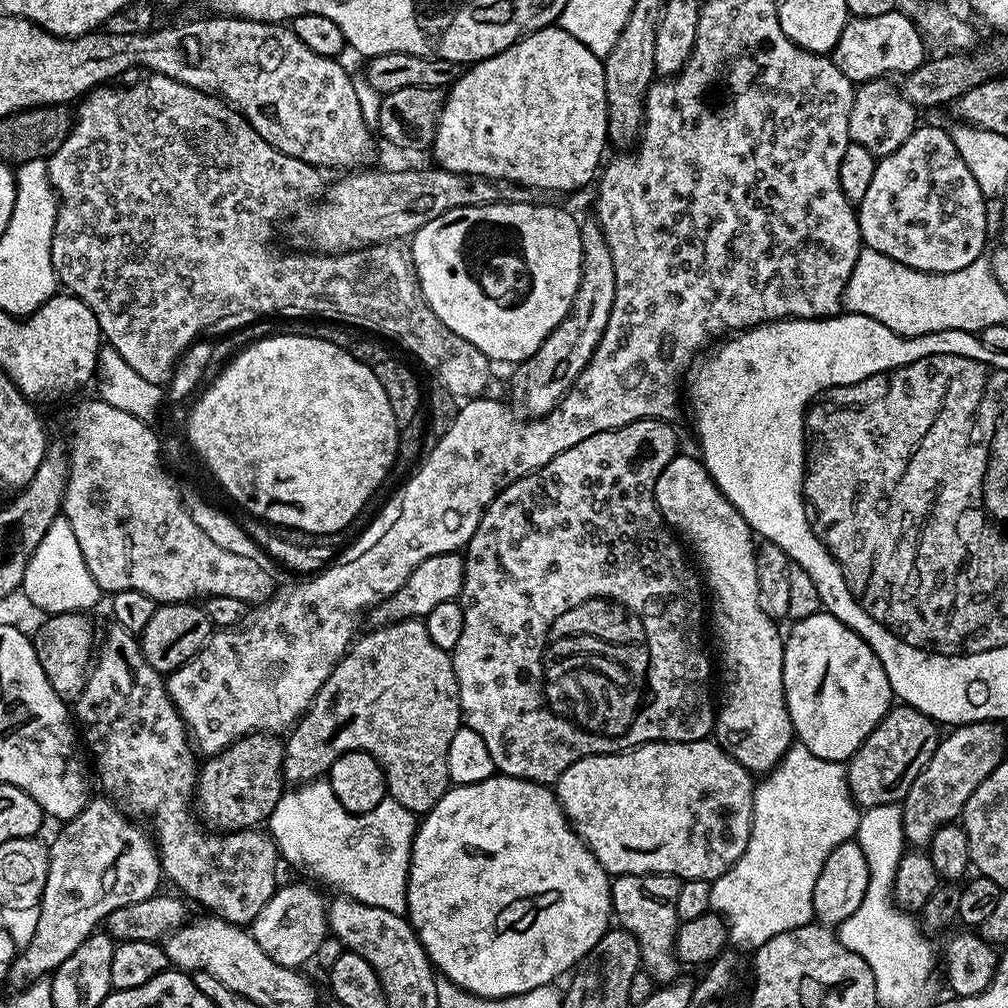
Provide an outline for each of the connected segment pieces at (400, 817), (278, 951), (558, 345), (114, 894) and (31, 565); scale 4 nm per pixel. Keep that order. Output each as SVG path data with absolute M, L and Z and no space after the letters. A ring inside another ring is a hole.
M324 778L285 791L266 821L283 859L308 868L317 881L328 876L323 883L329 889L337 888L337 893L399 916L408 911L408 871L417 827L417 813L391 798L369 812L347 812ZM320 868L328 868L328 872L320 872Z
M288 884L277 887L276 893L262 906L262 910L251 922L252 937L278 962L287 968L299 969L313 959L322 946L322 942L330 935L328 926L328 904L324 896L316 888L308 884Z
M588 218L588 221L580 224L580 241L582 270L578 290L574 294L566 318L558 322L555 330L544 339L542 346L538 346L538 350L534 350L532 356L527 356L511 369L512 381L508 384L509 390L512 391L511 403L528 418L539 418L547 412L553 412L561 398L571 390L578 374L582 374L582 370L590 362L606 330L606 322L610 322L610 310L614 306L616 289L614 258L604 237L604 231L595 219Z
M89 799L84 807L72 820L63 825L64 828L50 844L49 868L46 884L38 905L38 930L34 930L34 938L30 938L19 949L18 955L8 971L7 983L13 984L16 990L39 981L55 972L86 938L107 921L108 915L118 906L130 906L134 902L142 902L146 898L157 895L161 891L162 869L153 837L139 828L135 819L129 818L111 799Z
M58 518L50 522L50 528L42 534L42 542L38 542L38 550L34 550L26 566L22 592L44 614L84 612L102 599L98 582L94 582L82 558L82 550L78 550L78 538L74 538L74 530L70 530L68 520Z

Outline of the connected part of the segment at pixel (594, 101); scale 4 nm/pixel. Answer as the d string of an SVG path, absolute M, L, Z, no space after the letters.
M549 26L523 36L514 46L494 54L488 60L477 60L467 70L461 71L460 77L447 89L444 105L440 111L440 124L436 128L436 137L430 152L431 155L436 155L435 163L450 172L485 176L491 180L509 180L524 188L538 188L541 193L548 194L548 192L576 192L579 188L586 187L588 183L591 185L597 179L598 169L605 159L604 144L608 143L608 103L603 59L595 56L566 30L559 26Z

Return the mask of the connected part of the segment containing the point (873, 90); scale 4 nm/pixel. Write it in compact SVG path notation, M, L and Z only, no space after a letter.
M887 77L874 78L859 83L853 91L850 110L849 139L866 150L874 157L889 156L898 150L902 143L916 131L918 127L918 110L912 103L905 101L901 89L890 82Z

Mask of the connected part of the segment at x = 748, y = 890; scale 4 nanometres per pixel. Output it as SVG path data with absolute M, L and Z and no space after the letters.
M793 742L776 767L755 785L752 794L752 829L746 850L730 870L712 881L710 909L727 925L727 943L733 949L755 950L770 938L801 928L814 920L814 886L830 850L855 837L861 809L848 788L848 769L839 760L818 758L806 746Z

